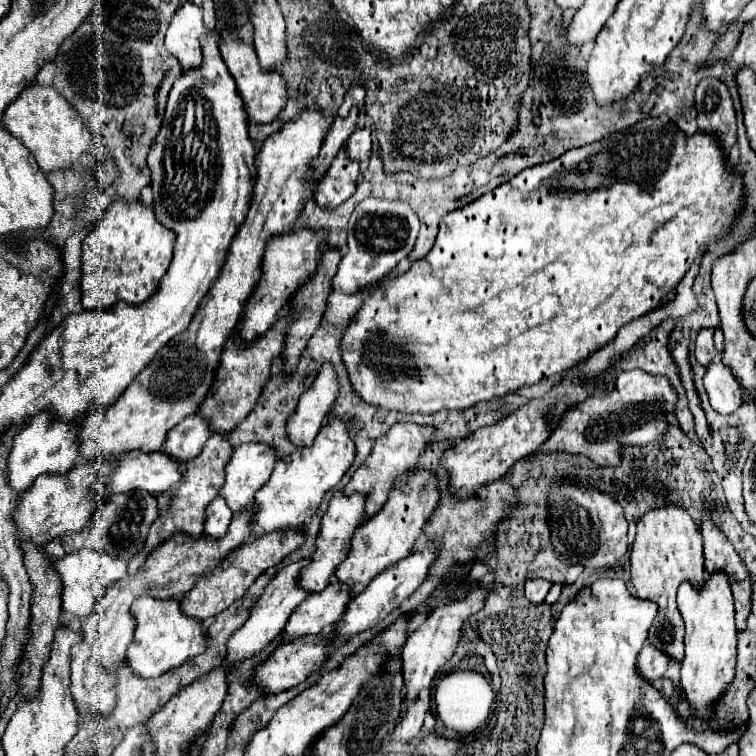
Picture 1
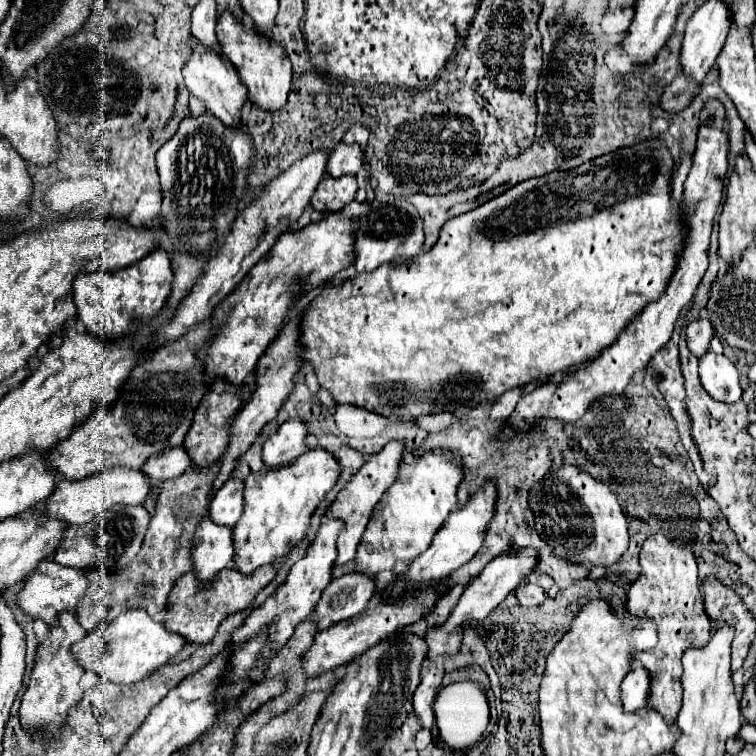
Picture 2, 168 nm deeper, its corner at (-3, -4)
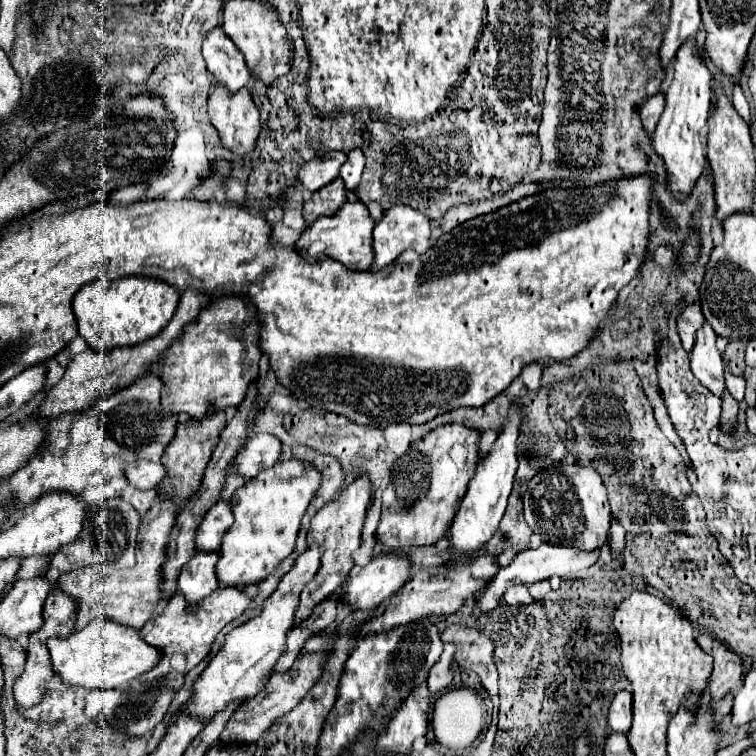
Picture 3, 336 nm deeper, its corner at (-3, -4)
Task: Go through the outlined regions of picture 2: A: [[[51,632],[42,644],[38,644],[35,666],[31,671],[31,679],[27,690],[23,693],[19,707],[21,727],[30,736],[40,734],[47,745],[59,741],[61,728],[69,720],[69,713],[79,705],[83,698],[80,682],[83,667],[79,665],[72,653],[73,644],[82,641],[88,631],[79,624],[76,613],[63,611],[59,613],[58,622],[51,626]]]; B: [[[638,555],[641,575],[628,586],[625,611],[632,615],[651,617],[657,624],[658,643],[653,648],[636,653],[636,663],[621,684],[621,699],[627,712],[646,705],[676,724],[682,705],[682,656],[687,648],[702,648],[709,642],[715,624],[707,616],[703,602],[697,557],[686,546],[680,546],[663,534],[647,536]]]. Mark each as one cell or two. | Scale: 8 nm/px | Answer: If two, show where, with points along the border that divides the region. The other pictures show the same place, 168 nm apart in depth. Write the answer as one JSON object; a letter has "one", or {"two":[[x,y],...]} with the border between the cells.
{"A":"one","B":{"two":[[636,663],[639,663],[650,675],[647,704]]}}

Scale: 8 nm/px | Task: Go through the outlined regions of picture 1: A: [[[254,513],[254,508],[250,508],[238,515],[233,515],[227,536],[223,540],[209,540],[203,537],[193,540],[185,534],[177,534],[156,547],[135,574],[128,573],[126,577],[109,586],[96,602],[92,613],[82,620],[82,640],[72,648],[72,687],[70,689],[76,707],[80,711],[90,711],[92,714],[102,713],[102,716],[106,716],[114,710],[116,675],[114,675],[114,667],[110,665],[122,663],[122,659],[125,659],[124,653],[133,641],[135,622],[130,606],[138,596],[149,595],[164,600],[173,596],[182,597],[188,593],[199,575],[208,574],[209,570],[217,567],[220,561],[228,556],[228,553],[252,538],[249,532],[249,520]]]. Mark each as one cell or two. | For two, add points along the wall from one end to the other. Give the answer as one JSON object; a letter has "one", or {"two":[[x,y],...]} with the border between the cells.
{"A":"one"}

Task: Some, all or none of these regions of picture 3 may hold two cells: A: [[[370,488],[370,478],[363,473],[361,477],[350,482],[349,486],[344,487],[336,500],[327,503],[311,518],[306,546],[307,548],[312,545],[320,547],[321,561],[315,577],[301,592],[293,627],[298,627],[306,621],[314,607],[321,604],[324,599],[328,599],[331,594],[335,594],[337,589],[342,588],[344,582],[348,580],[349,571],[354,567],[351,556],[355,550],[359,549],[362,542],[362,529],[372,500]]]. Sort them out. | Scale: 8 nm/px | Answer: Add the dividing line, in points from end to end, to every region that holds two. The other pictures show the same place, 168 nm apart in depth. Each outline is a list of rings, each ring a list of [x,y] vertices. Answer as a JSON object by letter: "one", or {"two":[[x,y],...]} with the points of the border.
{"A":"one"}

